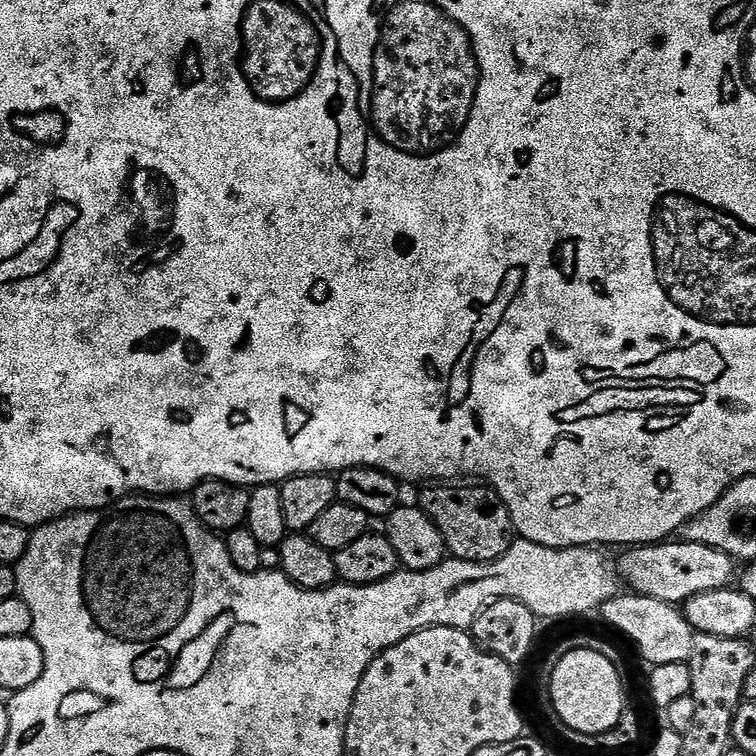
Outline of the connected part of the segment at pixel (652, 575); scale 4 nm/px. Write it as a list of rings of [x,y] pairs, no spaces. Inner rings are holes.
[[[683,538],[675,542],[632,546],[625,552],[628,553],[618,563],[619,579],[623,583],[625,580],[635,595],[658,598],[677,606],[694,598],[694,594],[706,594],[715,588],[729,587],[738,572],[733,557],[725,552],[719,552],[709,544],[690,544]],[[676,542],[677,544],[672,544]]]

